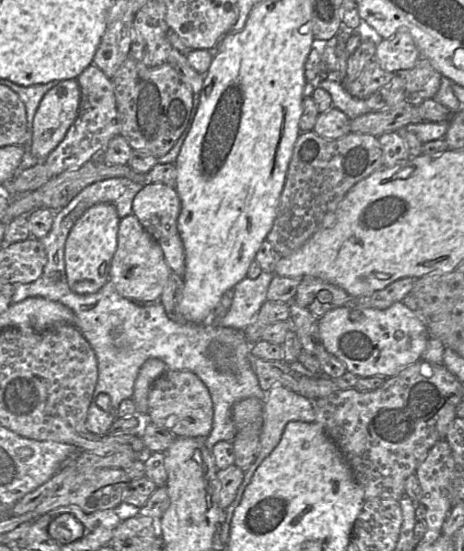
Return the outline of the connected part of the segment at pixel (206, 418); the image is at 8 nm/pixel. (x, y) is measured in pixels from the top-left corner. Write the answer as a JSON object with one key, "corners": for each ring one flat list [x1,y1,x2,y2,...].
{"corners":[[166,370,150,388,146,420,159,428,167,429,176,437,205,438,210,434,213,425,210,393,193,372]]}

